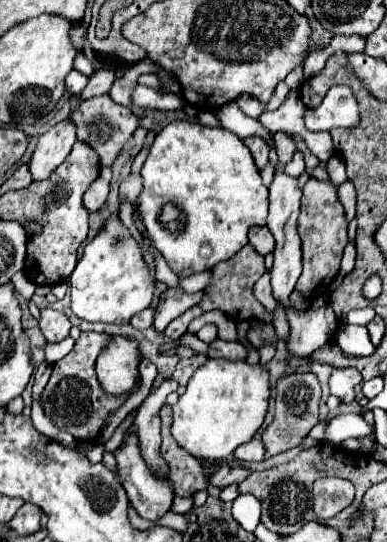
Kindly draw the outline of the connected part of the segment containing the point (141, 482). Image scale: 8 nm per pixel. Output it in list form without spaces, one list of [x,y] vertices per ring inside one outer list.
[[[128,434],[126,440],[124,440],[126,446],[120,446],[114,456],[116,456],[116,462],[118,462],[118,478],[132,502],[132,506],[136,508],[136,512],[144,518],[144,520],[150,520],[150,522],[156,522],[160,520],[170,508],[172,508],[172,498],[174,498],[174,490],[170,486],[168,480],[158,480],[152,476],[152,472],[148,470],[146,462],[142,460],[140,456],[140,450],[138,450],[138,438],[136,434]]]

